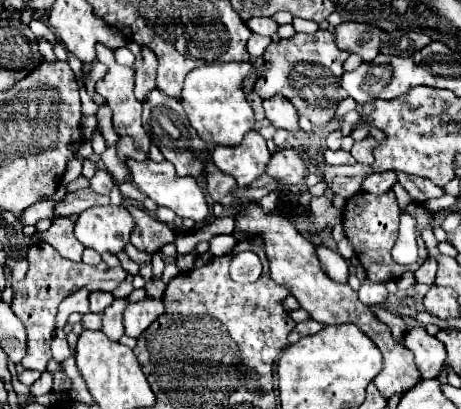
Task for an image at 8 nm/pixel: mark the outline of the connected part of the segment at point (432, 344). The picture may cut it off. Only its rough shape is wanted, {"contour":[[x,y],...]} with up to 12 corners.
{"contour":[[425,328],[405,334],[421,378],[437,378],[445,346]]}

